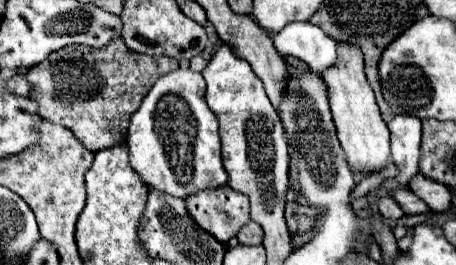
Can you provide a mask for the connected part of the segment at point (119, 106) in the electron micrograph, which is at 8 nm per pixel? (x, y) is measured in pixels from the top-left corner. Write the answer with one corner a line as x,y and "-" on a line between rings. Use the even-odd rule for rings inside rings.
114,38
108,46
96,50
86,46
68,46
52,52
44,62
30,68
26,78
32,84
30,98
40,104
40,116
44,120
60,124
74,132
74,136
90,150
100,152
104,148
114,148
124,144
128,134
130,116
140,108
148,88
156,82
158,76
164,76
178,68
178,60
170,56
146,56
134,54
126,48
122,38
-
110,64
114,64
110,68
-
86,72
96,72
96,82
88,82
86,86
76,80
84,78
-
68,76
72,86
60,88
62,78
-
102,96
102,98
100,98

